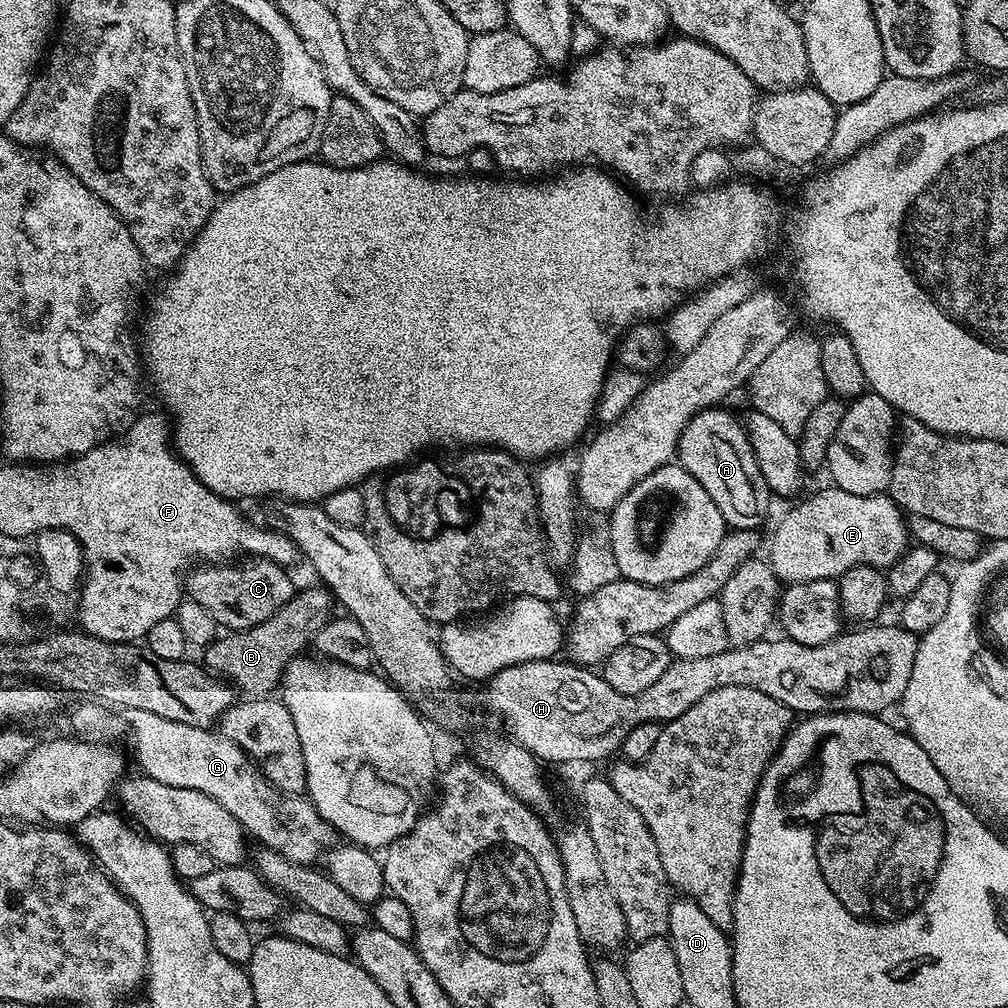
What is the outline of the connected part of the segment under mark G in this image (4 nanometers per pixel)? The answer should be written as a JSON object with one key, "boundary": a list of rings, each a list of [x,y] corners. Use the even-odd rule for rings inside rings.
{"boundary":[[[100,702],[80,703],[84,704],[78,705],[72,712],[72,728],[76,731],[73,733],[79,739],[93,742],[118,742],[116,740],[124,735],[128,739],[129,746],[136,751],[136,760],[140,763],[139,771],[143,775],[154,778],[158,782],[166,782],[166,786],[185,788],[186,790],[202,790],[202,794],[214,798],[214,802],[222,802],[222,806],[226,806],[226,810],[230,810],[230,814],[234,814],[234,818],[238,818],[245,833],[253,841],[257,840],[257,845],[274,850],[278,854],[282,854],[282,858],[295,864],[312,866],[315,865],[314,862],[319,856],[321,859],[326,850],[337,843],[336,829],[331,828],[320,817],[311,800],[303,795],[287,796],[285,792],[278,791],[261,774],[255,762],[237,744],[220,735],[219,731],[212,728],[186,726],[183,722],[174,722],[152,714],[150,710],[134,710],[133,708],[117,710],[115,707],[105,706]]]}

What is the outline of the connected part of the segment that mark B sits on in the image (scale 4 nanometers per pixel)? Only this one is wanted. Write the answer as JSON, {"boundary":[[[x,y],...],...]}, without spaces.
{"boundary":[[[323,586],[297,591],[296,595],[290,598],[290,602],[286,602],[282,610],[266,618],[266,622],[247,628],[245,632],[232,632],[213,640],[203,649],[203,667],[209,673],[231,682],[249,697],[267,697],[275,693],[272,692],[275,688],[277,691],[281,687],[288,663],[297,659],[303,653],[300,651],[311,645],[318,630],[322,630],[322,626],[326,626],[326,622],[333,619],[332,608],[334,609],[334,597]]]}

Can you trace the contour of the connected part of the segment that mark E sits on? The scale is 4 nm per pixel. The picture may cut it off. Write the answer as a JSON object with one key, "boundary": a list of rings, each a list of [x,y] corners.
{"boundary":[[[827,487],[794,505],[772,536],[772,572],[785,585],[831,580],[859,564],[887,570],[910,547],[905,513],[891,495],[863,496]]]}

